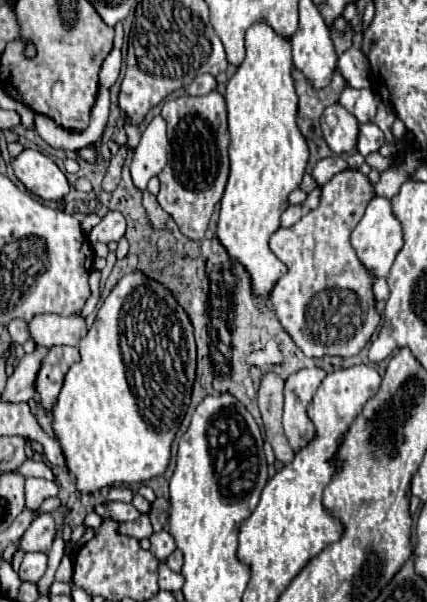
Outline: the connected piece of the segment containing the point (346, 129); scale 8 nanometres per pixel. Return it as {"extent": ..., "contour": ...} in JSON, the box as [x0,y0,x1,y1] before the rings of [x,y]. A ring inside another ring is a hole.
{"extent":[321,104,359,154],"contour":[[[331,104],[323,112],[323,116],[321,116],[321,128],[323,128],[323,138],[325,138],[327,146],[335,154],[349,154],[349,152],[355,150],[359,122],[341,104]],[[329,116],[335,116],[335,124],[333,126],[327,124]]]}

